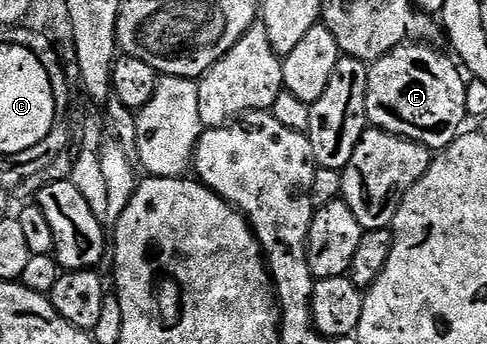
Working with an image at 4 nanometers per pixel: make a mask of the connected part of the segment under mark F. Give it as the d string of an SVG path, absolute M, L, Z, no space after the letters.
M407 42L369 65L366 118L373 127L383 128L393 136L412 140L431 150L441 150L460 135L462 123L467 123L468 80L453 55L445 56L430 47L434 46L426 42Z

